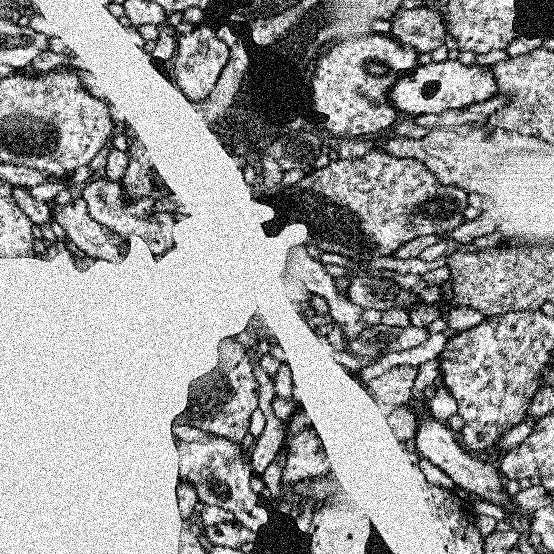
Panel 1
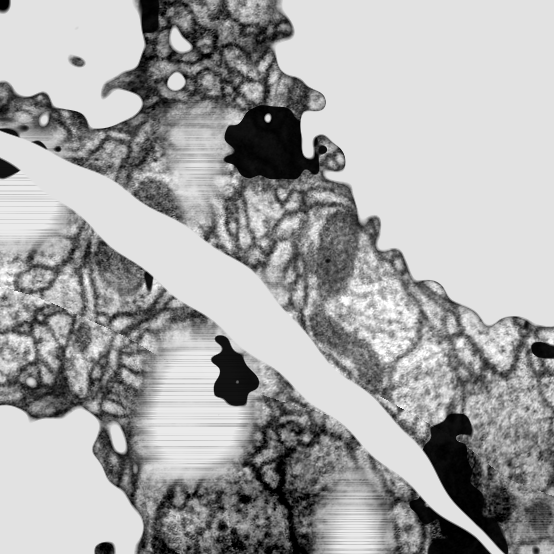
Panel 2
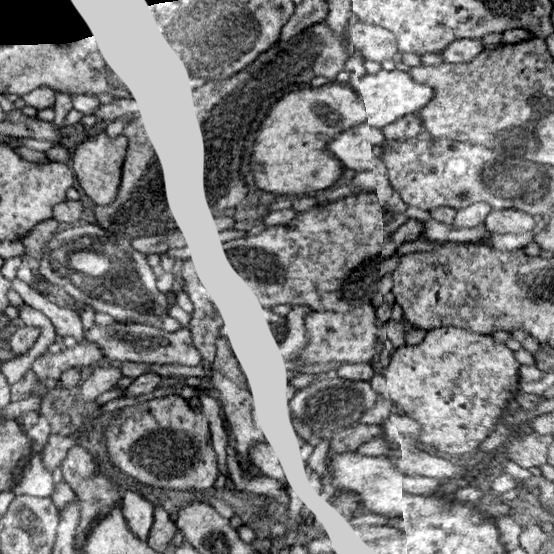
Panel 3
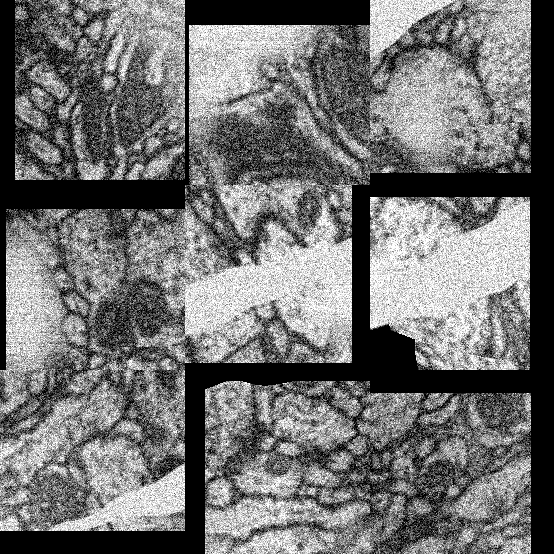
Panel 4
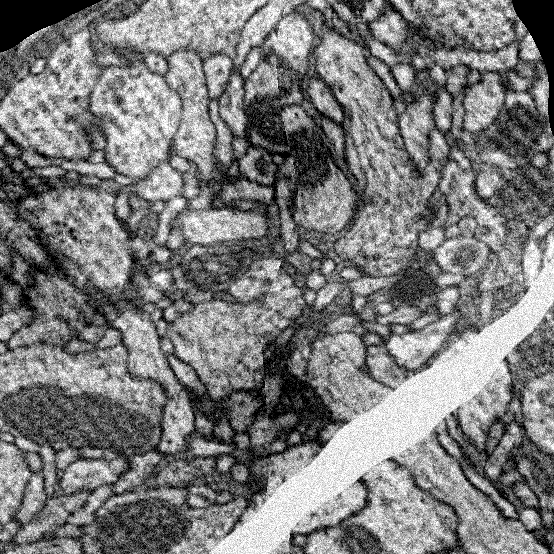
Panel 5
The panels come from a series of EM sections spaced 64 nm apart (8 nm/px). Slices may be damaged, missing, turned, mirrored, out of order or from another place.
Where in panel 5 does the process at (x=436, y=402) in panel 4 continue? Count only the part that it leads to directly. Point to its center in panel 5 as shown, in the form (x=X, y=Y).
(x=324, y=101)

